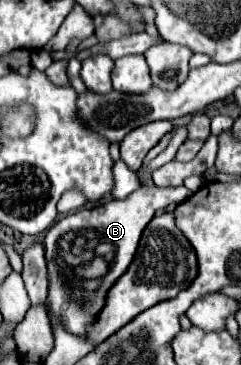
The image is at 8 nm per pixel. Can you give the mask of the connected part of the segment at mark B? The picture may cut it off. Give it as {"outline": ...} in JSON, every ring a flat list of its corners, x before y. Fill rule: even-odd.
{"outline":[[154,186,150,190,148,188,138,188,136,192,132,192,124,200,112,200,108,204,100,204,100,206,94,206,94,208,84,208,84,210,78,210,74,214,68,214,60,222,56,222,44,238,46,260,48,260,48,280,50,280,48,298,46,298,50,324,52,324,52,320,56,320,70,334,86,334,90,324,94,324,94,320,98,318,98,312,104,308,106,292,116,284,118,276,122,276,122,272,126,272,126,268,132,264,138,242,140,242,140,236,142,236,142,230,148,226,148,222,154,218,154,214,158,210,170,206,172,202,174,202,174,206,182,204,182,200,186,200,188,194,190,192,186,192,184,186,178,186,178,188,158,188,158,186],[84,252,98,252,98,254,92,254,92,260,84,262],[94,262,96,262,96,266,100,266,100,262,104,262,104,266,108,266,108,274,100,272,100,276,88,278,86,274,76,272,78,266,92,266]]}

